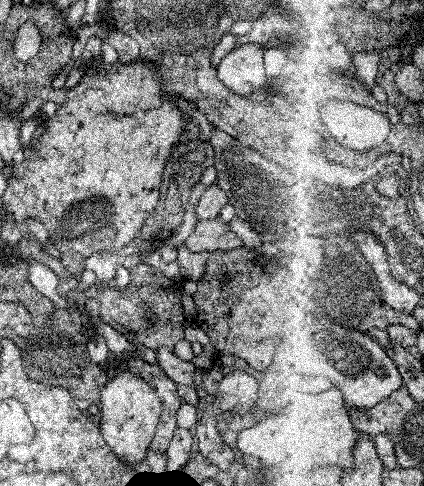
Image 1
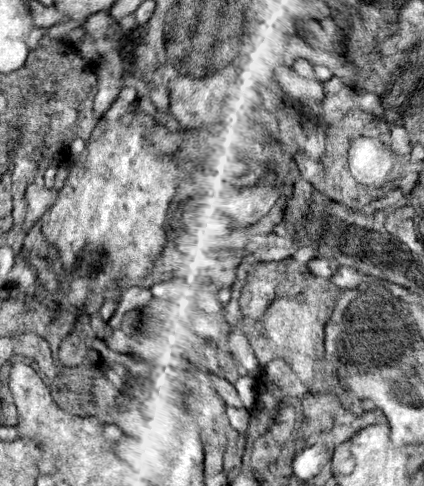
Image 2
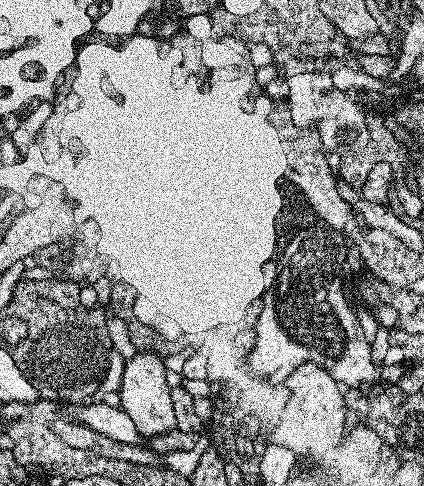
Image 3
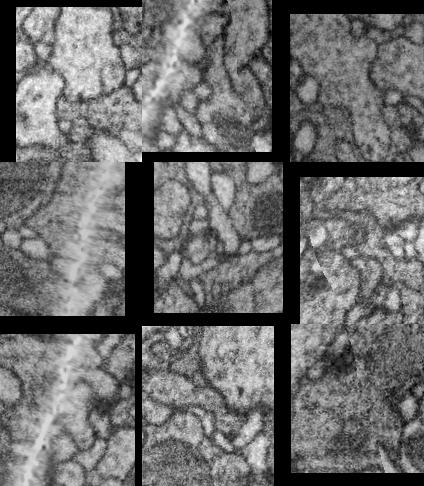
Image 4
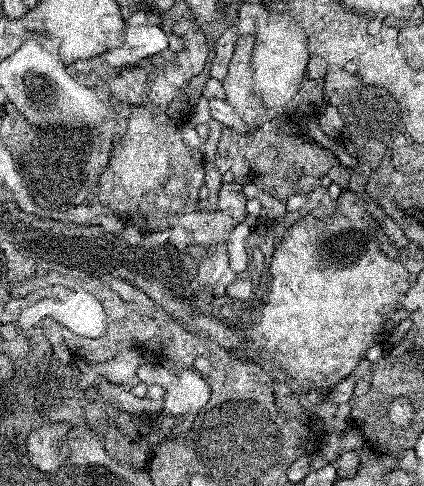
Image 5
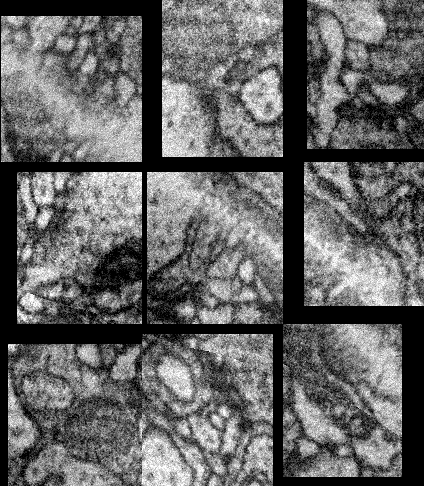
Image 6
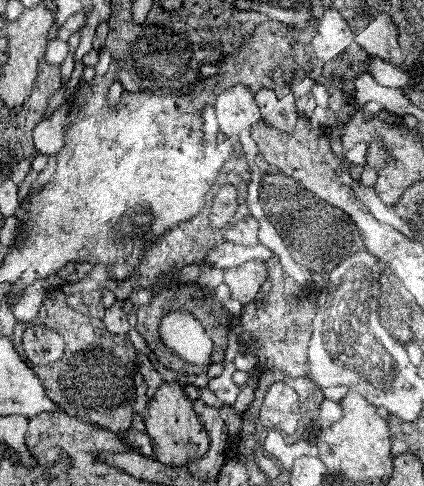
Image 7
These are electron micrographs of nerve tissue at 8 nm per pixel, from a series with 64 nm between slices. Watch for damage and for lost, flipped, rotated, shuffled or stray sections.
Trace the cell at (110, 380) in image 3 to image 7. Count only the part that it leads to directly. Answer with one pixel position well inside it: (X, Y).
(139, 407)

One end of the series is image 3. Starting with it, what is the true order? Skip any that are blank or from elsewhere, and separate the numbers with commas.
3, 7, 6, 1, 5, 2, 4

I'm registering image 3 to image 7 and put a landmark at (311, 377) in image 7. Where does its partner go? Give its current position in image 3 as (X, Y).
(266, 356)

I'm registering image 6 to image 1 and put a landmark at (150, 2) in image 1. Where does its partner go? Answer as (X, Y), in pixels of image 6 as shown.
(169, 22)

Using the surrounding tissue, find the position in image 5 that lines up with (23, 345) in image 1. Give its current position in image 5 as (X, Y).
(404, 125)

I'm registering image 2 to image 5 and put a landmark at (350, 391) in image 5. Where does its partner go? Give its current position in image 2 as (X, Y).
(96, 103)

